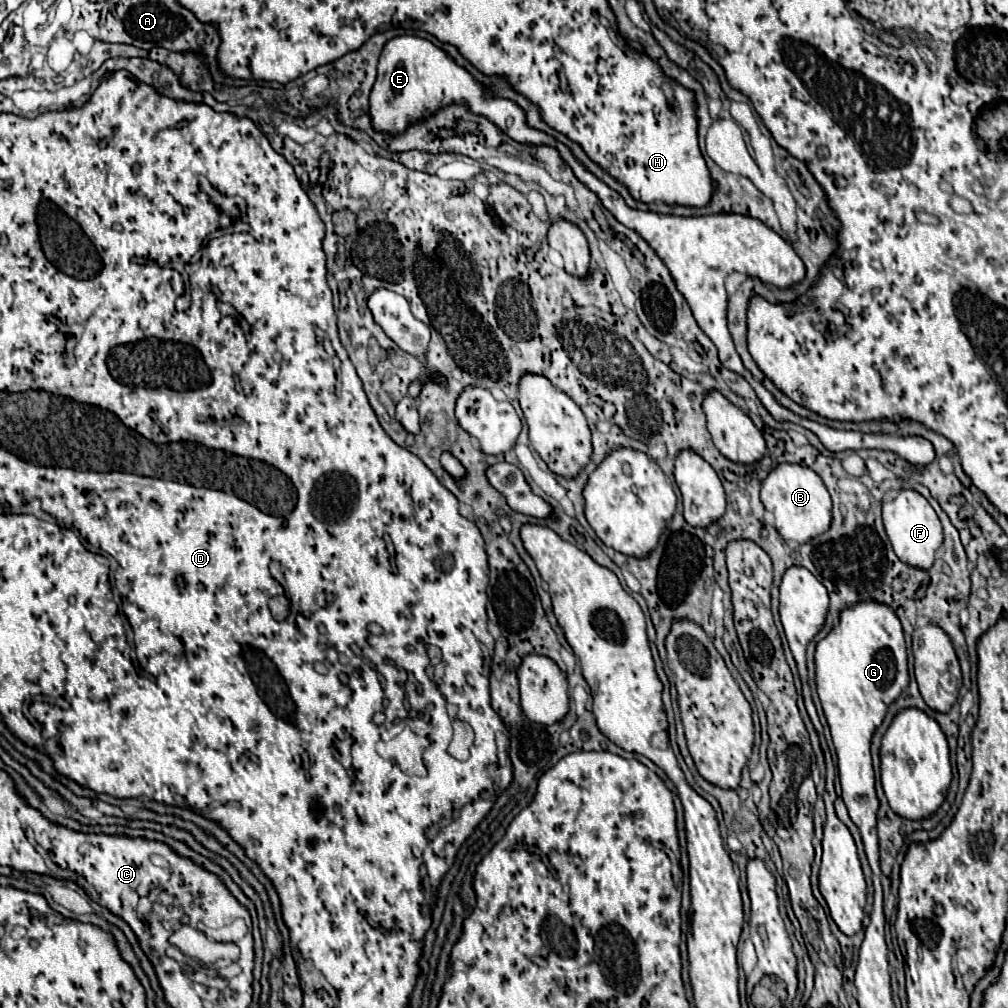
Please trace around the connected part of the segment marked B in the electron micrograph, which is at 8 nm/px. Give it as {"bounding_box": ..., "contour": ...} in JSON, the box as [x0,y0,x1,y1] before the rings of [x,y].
{"bounding_box":[761,463,831,543],"contour":[[[779,463],[773,471],[769,471],[769,475],[761,481],[761,501],[763,501],[765,509],[775,515],[775,527],[785,541],[807,543],[811,537],[817,537],[817,535],[825,533],[831,525],[831,497],[829,497],[829,491],[827,491],[823,479],[813,469],[809,469],[805,465]]]}

